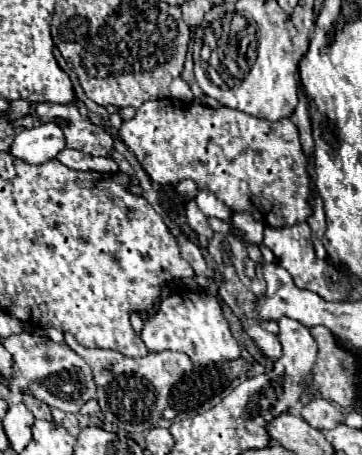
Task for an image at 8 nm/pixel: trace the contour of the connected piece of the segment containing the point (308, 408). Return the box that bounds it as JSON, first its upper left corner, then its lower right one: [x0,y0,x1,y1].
[301,398,345,430]

